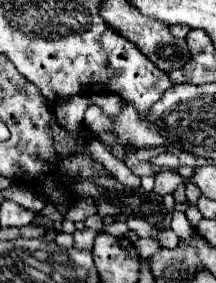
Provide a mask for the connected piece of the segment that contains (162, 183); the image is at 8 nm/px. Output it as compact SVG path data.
M163 170L163 172L155 174L155 188L153 188L153 192L161 194L161 196L163 194L173 194L179 184L183 184L183 178L175 170Z

